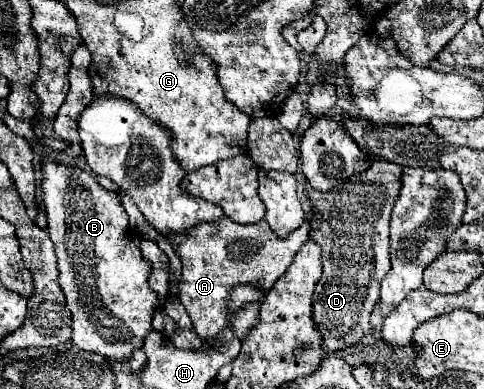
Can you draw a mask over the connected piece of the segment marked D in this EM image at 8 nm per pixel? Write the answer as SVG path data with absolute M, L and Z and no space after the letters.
M376 160L370 164L368 170L358 172L356 176L348 176L338 188L332 188L330 192L322 194L316 192L308 182L304 184L304 194L310 200L312 210L318 214L318 222L314 222L312 238L314 242L324 250L322 252L322 278L316 284L316 292L312 296L312 318L316 324L316 330L322 334L322 352L334 354L346 362L354 364L386 364L386 352L384 346L368 346L368 334L372 330L370 326L370 314L374 306L380 300L380 284L382 278L390 270L390 254L388 254L388 220L390 220L390 208L398 196L400 190L400 176L402 166L386 160Z

